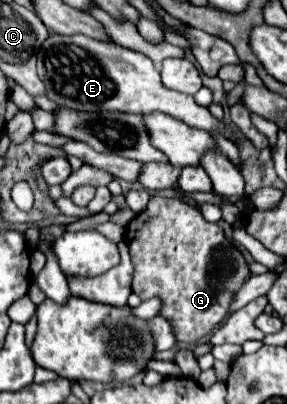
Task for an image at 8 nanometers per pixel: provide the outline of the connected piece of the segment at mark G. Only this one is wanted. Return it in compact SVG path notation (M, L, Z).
M152 196L148 208L128 224L126 242L134 262L132 290L142 300L148 300L152 296L162 298L164 308L160 314L172 322L176 338L182 346L194 346L196 342L208 338L214 332L214 328L220 326L220 322L228 316L236 292L252 274L244 254L226 238L224 230L216 222L206 222L200 214L200 208L188 204L180 196Z

